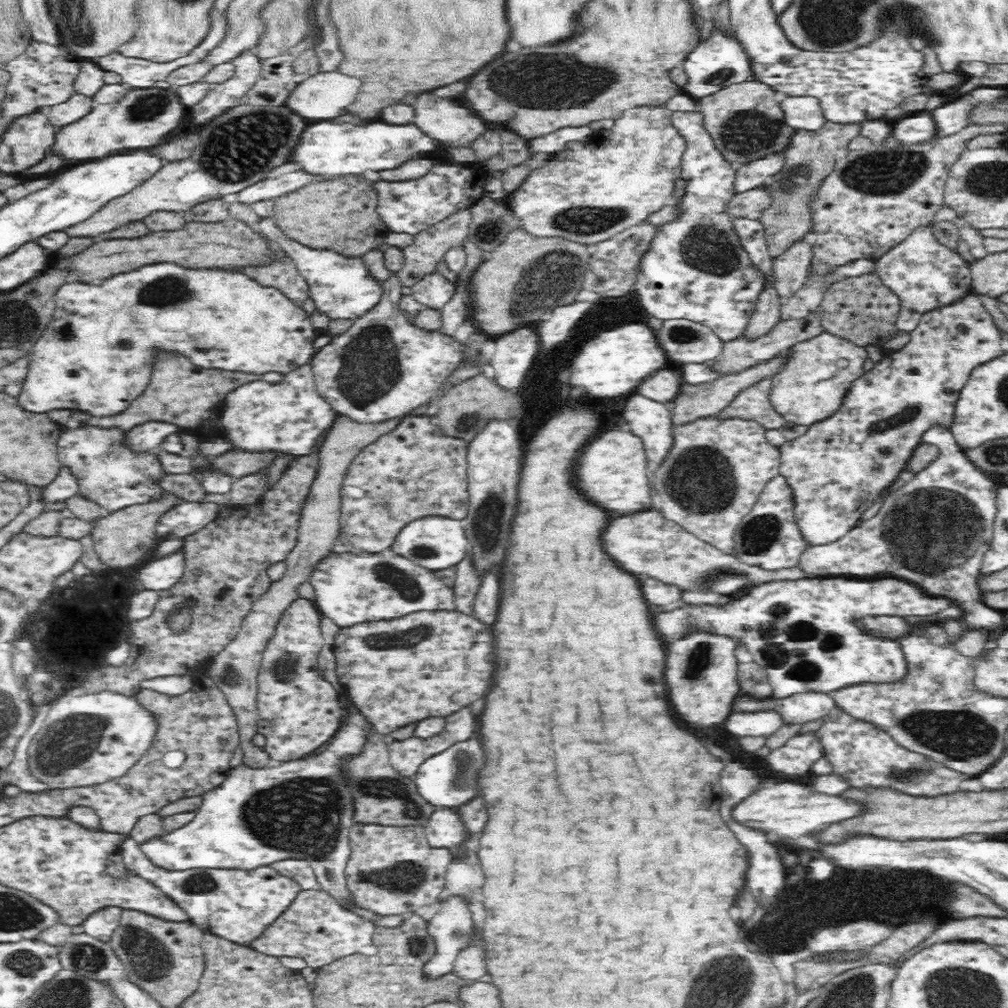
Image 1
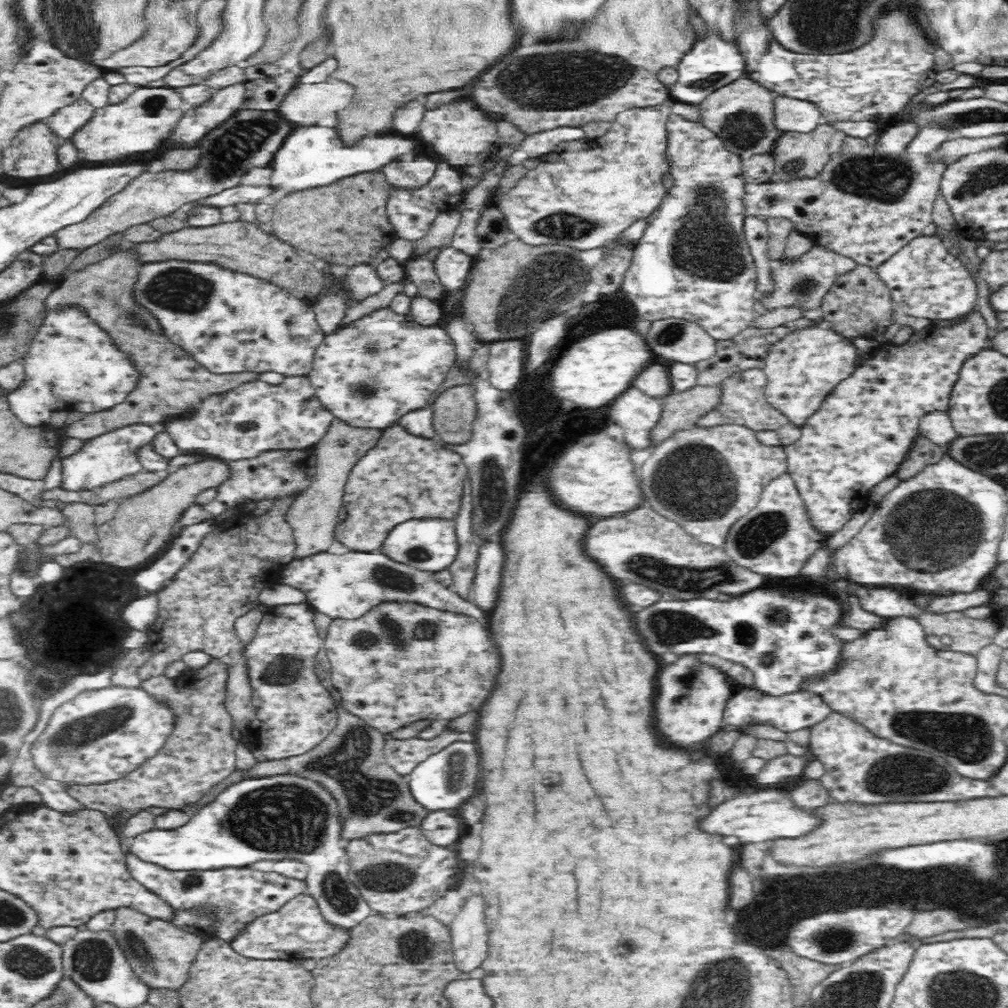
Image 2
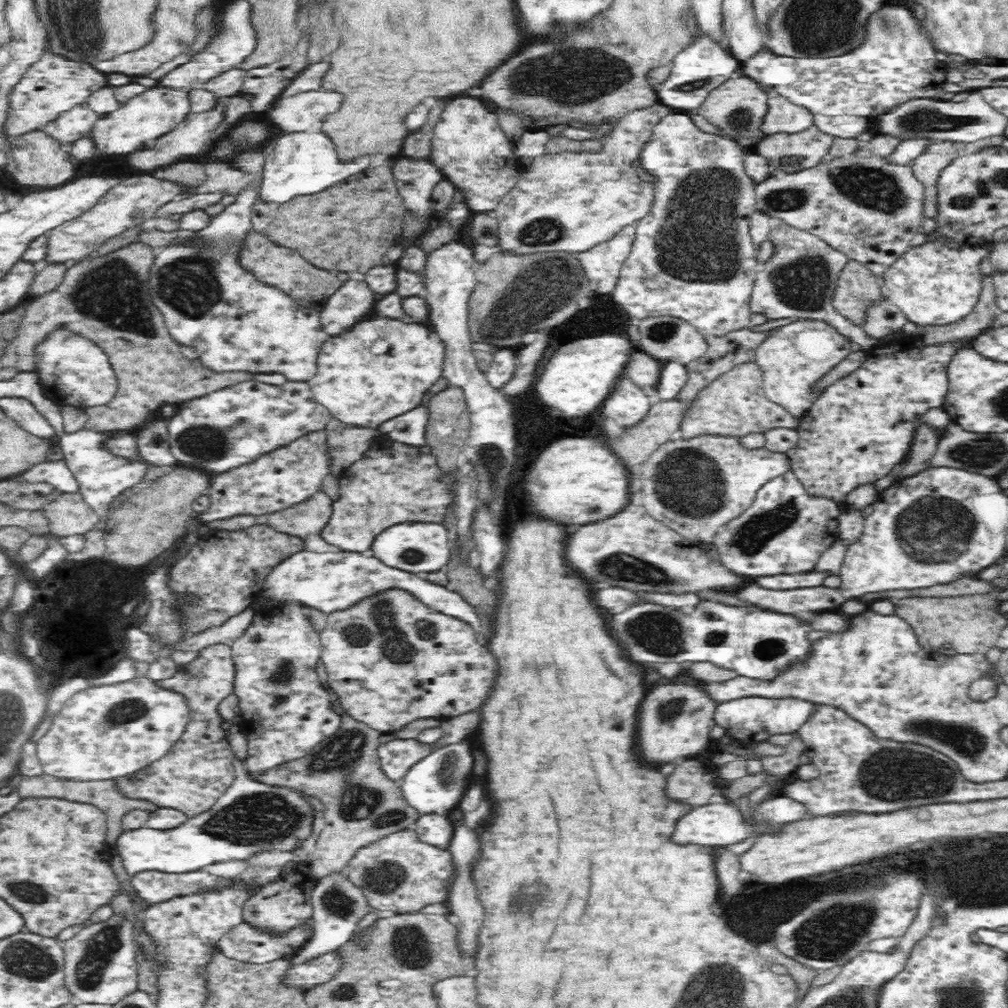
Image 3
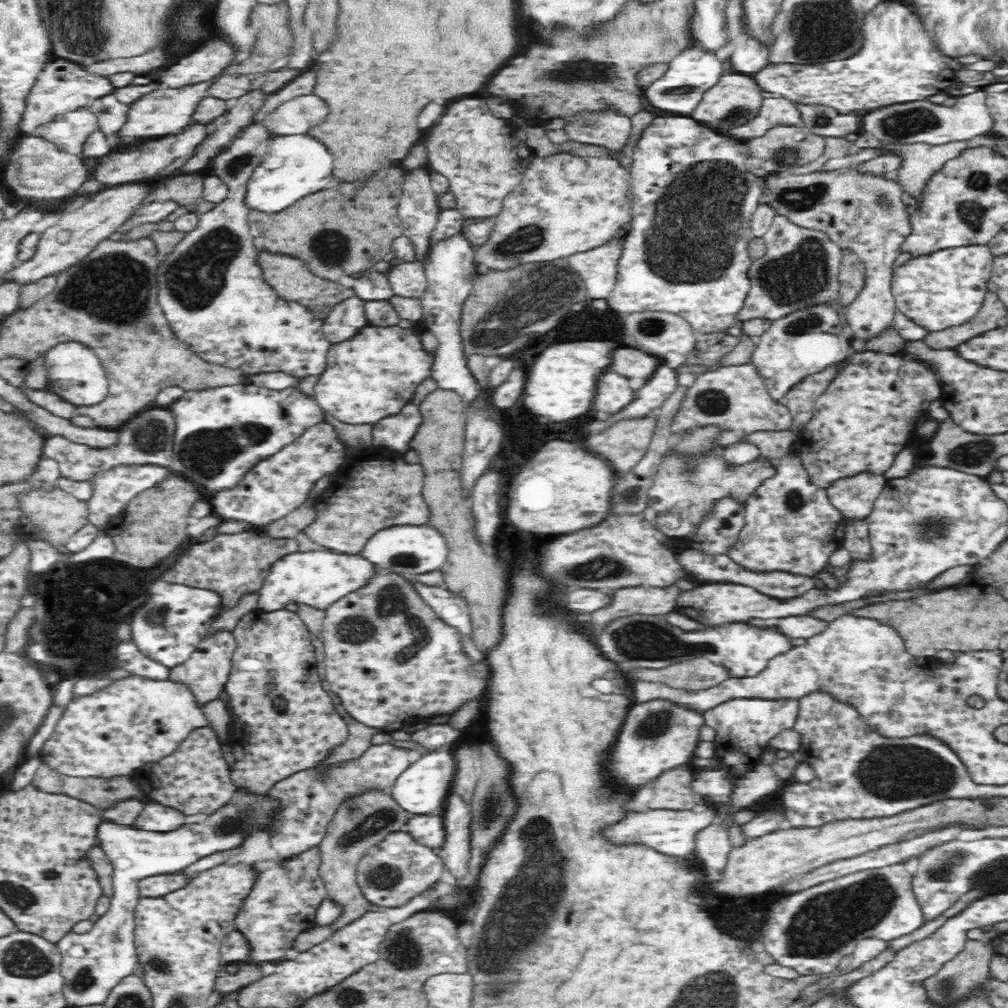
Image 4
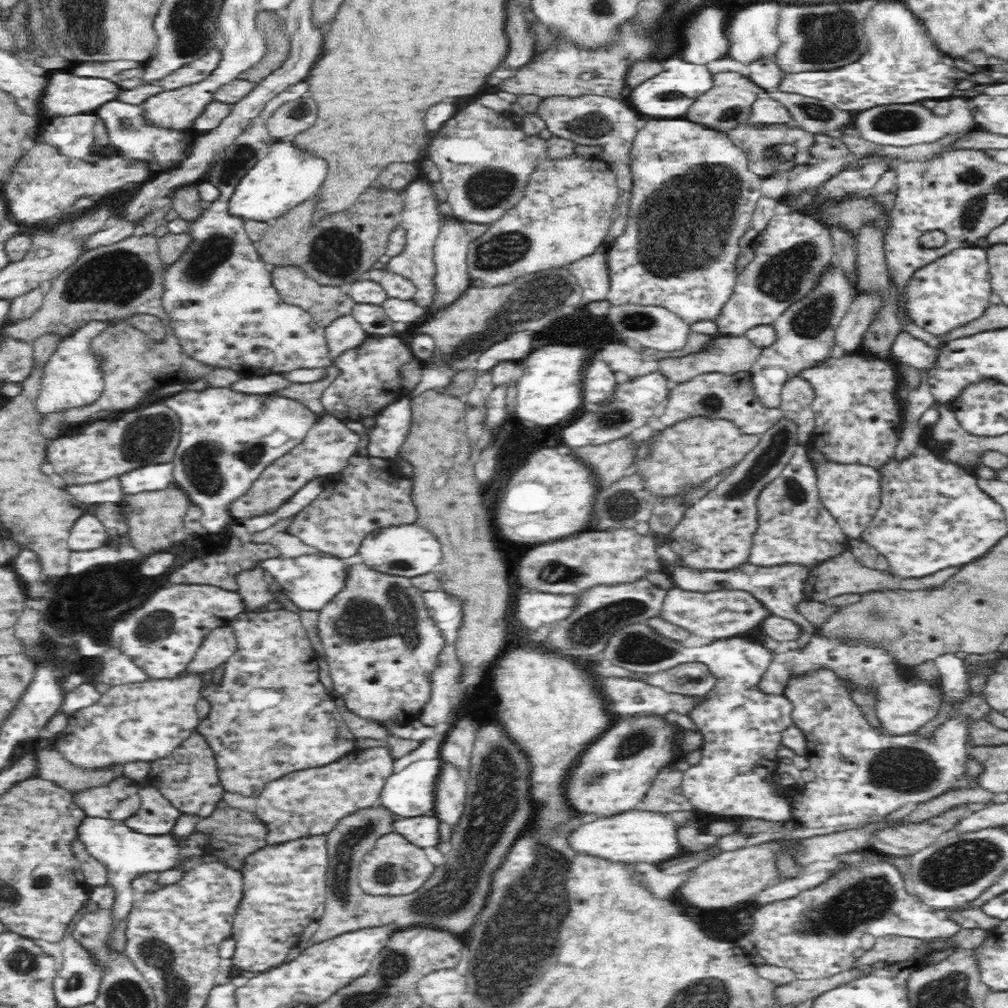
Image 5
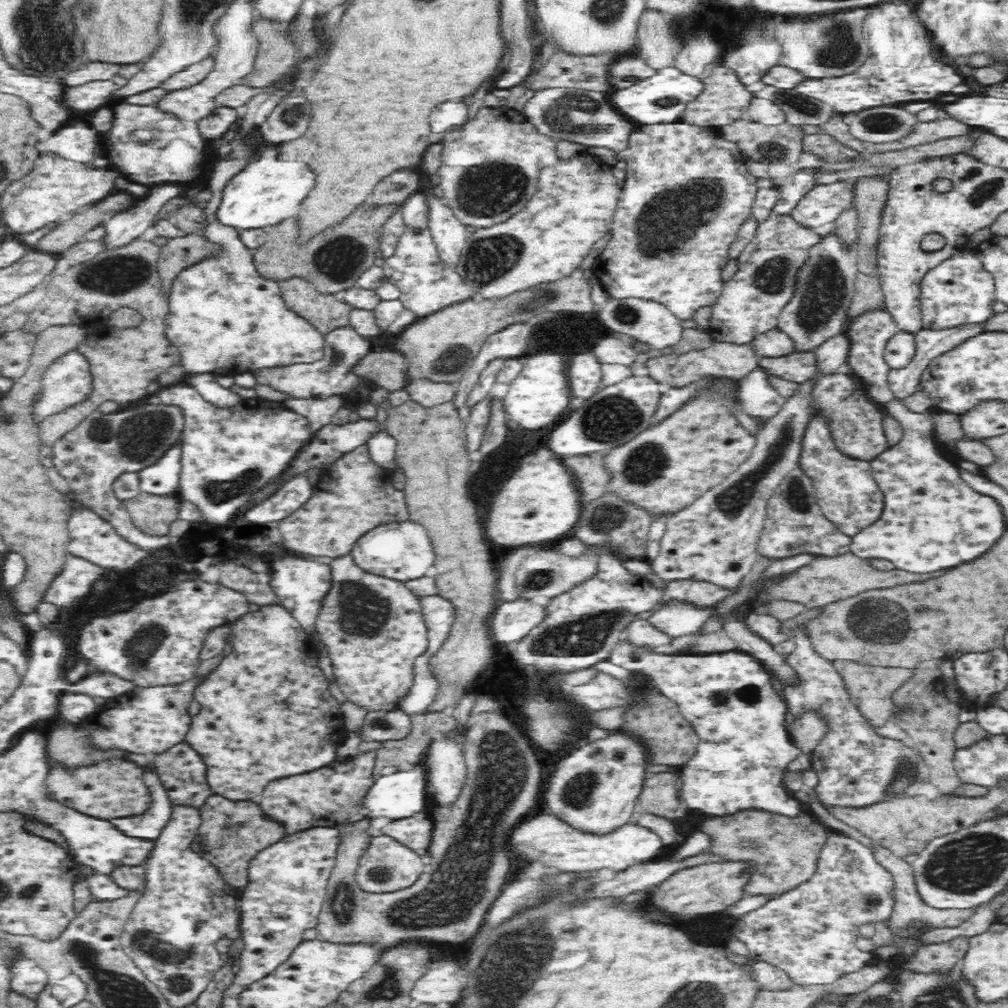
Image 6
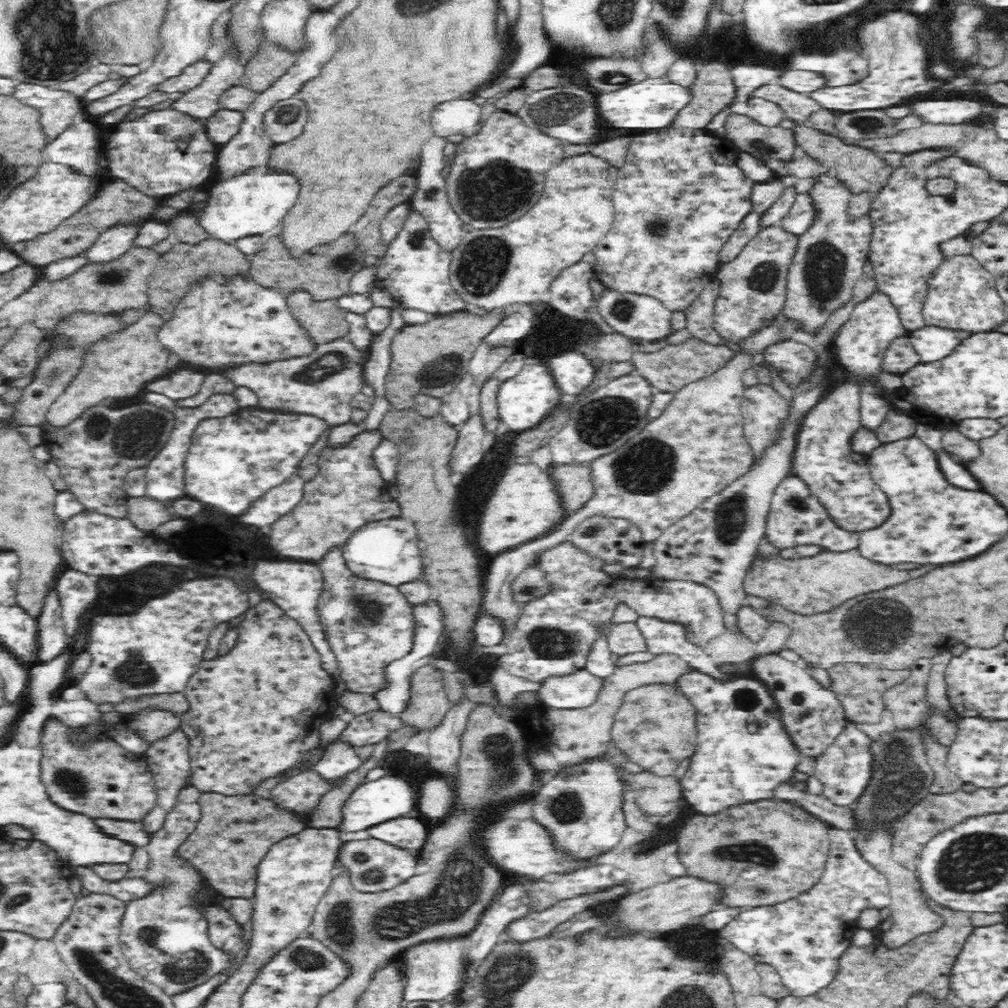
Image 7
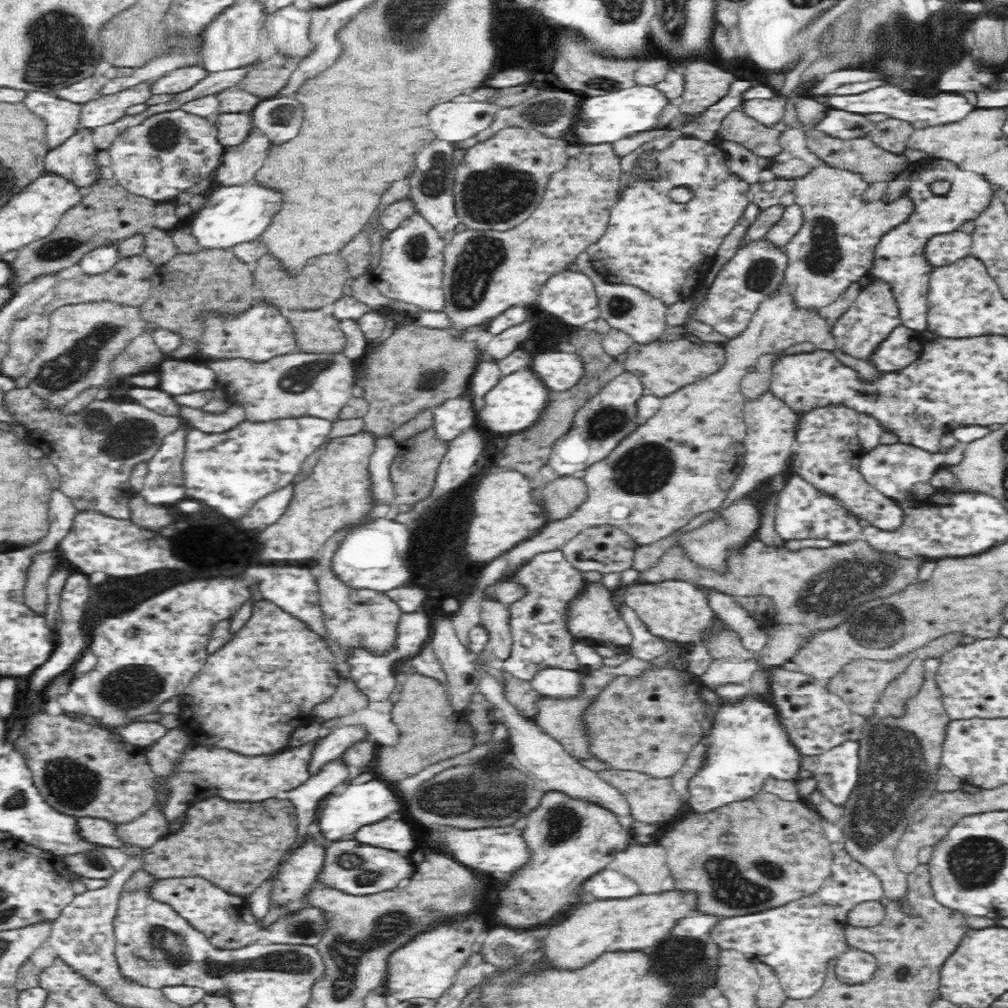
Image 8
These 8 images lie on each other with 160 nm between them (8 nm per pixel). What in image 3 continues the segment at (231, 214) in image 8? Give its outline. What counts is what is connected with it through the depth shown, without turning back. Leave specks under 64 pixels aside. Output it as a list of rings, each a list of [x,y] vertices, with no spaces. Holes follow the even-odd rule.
[[[292,132],[281,135],[271,141],[266,156],[266,164],[262,170],[262,182],[258,190],[258,198],[263,203],[282,205],[300,196],[314,195],[335,186],[336,182],[346,180],[367,169],[368,158],[358,158],[354,164],[340,164],[332,142],[322,132],[306,134],[306,132]]]

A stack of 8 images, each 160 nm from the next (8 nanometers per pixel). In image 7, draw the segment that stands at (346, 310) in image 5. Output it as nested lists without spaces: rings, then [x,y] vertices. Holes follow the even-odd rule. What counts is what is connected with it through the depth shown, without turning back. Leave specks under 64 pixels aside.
[[[302,290],[294,293],[287,296],[289,311],[313,344],[328,344],[346,338],[349,324],[345,312],[336,306],[335,299],[320,303]]]

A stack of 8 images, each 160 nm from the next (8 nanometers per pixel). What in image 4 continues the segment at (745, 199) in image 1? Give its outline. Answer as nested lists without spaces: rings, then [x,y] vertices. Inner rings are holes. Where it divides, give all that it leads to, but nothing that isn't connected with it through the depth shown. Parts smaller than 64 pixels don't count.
[[[856,170],[838,173],[838,171],[820,171],[806,175],[789,175],[784,178],[766,177],[763,188],[762,204],[768,204],[776,209],[776,214],[790,217],[795,224],[826,232],[832,241],[840,248],[852,249],[865,264],[865,283],[860,295],[844,308],[846,332],[855,340],[873,337],[884,329],[893,331],[893,316],[897,305],[892,292],[892,263],[896,260],[902,241],[910,234],[911,227],[906,214],[906,204],[901,200],[904,193],[898,180],[886,180],[884,177],[870,177],[856,173]]]

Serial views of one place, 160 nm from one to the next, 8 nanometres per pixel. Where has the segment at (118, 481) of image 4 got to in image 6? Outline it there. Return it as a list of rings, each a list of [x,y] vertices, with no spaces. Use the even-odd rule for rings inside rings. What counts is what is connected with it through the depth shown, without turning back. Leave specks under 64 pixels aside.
[[[182,440],[175,442],[154,464],[138,472],[141,492],[156,496],[170,496],[178,492],[182,446]]]

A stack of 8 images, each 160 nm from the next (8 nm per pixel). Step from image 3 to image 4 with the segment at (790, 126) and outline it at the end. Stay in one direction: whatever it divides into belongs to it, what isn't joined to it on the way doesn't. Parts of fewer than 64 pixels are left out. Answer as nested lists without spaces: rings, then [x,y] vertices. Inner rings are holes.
[[[769,97],[762,101],[757,116],[742,126],[721,130],[720,135],[748,142],[753,138],[764,136],[770,128],[779,125],[802,126],[800,111],[790,99]]]

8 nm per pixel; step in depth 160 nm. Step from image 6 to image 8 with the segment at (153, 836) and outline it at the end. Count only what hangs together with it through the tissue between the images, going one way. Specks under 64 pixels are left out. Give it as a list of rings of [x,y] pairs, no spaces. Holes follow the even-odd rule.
[[[76,817],[75,823],[80,839],[102,848],[122,848],[121,842],[113,835],[114,823],[92,817]]]

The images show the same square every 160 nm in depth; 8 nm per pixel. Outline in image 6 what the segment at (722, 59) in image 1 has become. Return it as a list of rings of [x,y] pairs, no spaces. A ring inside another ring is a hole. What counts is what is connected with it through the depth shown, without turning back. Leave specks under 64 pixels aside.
[[[673,66],[670,68],[662,68],[660,72],[656,72],[656,76],[652,78],[646,78],[646,80],[637,80],[626,88],[619,88],[614,92],[610,92],[612,96],[609,97],[609,102],[613,108],[626,120],[630,121],[633,125],[637,124],[650,124],[646,122],[646,104],[656,104],[656,102],[662,102],[666,100],[668,104],[686,104],[690,100],[694,100],[700,90],[702,90],[702,84],[700,84],[699,77],[684,76],[681,72],[678,72]]]

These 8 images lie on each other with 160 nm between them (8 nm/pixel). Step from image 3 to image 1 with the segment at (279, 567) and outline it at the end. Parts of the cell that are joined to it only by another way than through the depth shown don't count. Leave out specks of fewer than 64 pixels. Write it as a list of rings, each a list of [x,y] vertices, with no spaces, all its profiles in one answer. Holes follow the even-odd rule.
[[[390,548],[384,549],[382,554],[358,554],[357,551],[346,553],[330,553],[328,556],[316,561],[308,577],[308,584],[314,588],[314,605],[324,616],[332,619],[339,627],[349,627],[362,621],[391,619],[404,616],[416,611],[453,611],[454,591],[442,584],[440,578],[434,578],[434,574],[426,568],[412,564],[407,558],[396,556]],[[382,574],[382,576],[380,576]],[[382,578],[396,578],[396,582],[386,582]]]

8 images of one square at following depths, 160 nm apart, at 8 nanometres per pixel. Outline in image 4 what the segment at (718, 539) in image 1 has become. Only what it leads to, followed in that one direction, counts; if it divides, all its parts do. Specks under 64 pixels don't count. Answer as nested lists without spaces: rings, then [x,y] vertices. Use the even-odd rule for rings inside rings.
[[[667,454],[662,464],[658,466],[654,486],[648,492],[648,506],[642,513],[643,519],[669,538],[684,539],[691,535],[715,500],[732,495],[746,502],[750,493],[753,493],[767,477],[774,476],[774,473],[774,465],[754,461],[730,467],[722,455],[705,455],[698,459],[688,459]]]

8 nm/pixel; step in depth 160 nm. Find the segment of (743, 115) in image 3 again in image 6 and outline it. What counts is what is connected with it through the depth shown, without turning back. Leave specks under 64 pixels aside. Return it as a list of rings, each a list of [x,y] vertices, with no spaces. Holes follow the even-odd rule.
[[[720,63],[712,70],[710,76],[700,79],[704,88],[702,94],[686,105],[686,112],[680,116],[680,122],[686,124],[696,124],[696,126],[724,126],[738,120],[742,116],[742,112],[746,110],[750,104],[752,92],[746,89],[731,68],[722,68]]]

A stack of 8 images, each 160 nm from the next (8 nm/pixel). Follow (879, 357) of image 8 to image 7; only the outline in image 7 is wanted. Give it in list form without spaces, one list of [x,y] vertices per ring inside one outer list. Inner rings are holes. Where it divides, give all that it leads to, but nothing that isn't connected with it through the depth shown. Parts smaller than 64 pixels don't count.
[[[898,337],[892,340],[884,351],[881,370],[901,375],[918,363],[920,363],[920,355],[914,349],[910,337]]]

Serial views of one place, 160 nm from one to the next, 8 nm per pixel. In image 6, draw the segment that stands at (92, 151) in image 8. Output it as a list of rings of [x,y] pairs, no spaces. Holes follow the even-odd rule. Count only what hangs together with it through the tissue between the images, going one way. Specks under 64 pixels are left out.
[[[86,122],[67,123],[50,138],[38,142],[38,150],[49,152],[66,161],[91,164],[92,150],[98,144],[98,132]],[[90,160],[90,162],[88,162]]]

